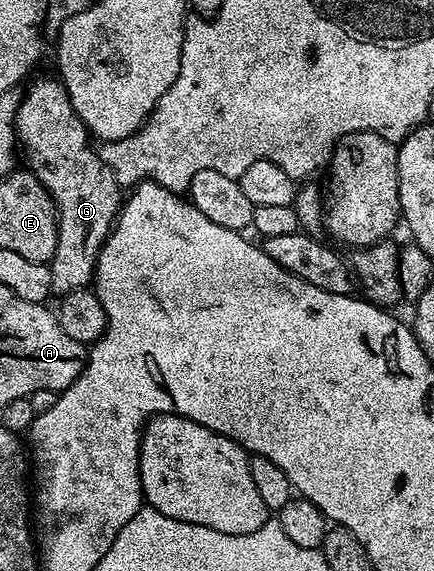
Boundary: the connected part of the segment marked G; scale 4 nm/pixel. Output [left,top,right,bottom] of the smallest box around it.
[16,77,122,296]

